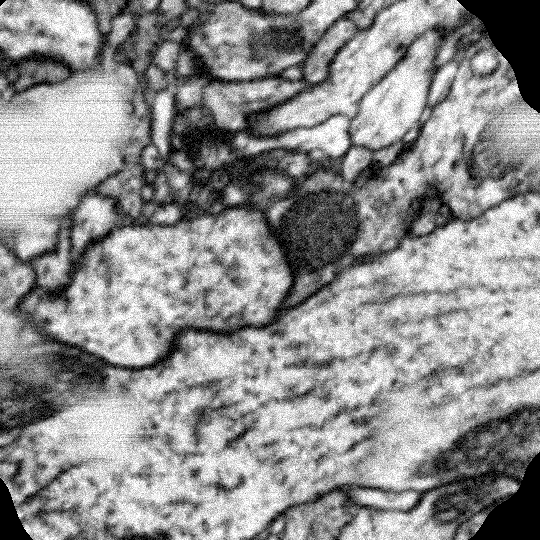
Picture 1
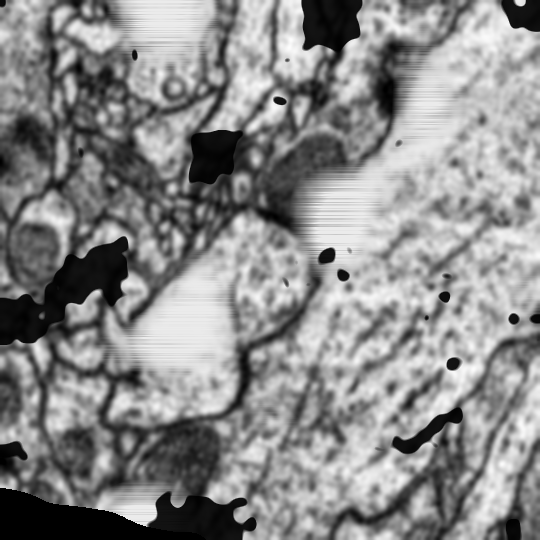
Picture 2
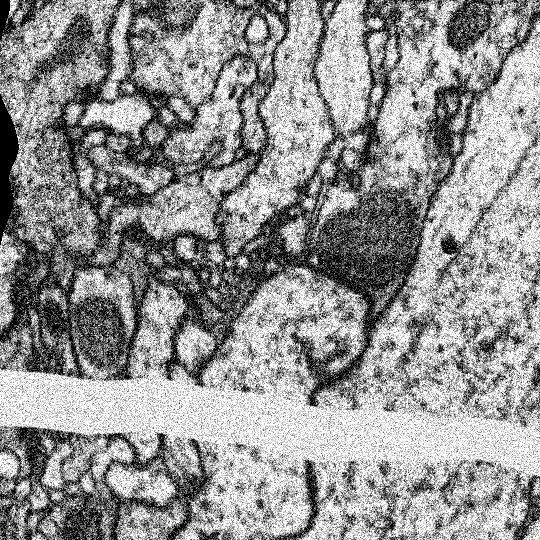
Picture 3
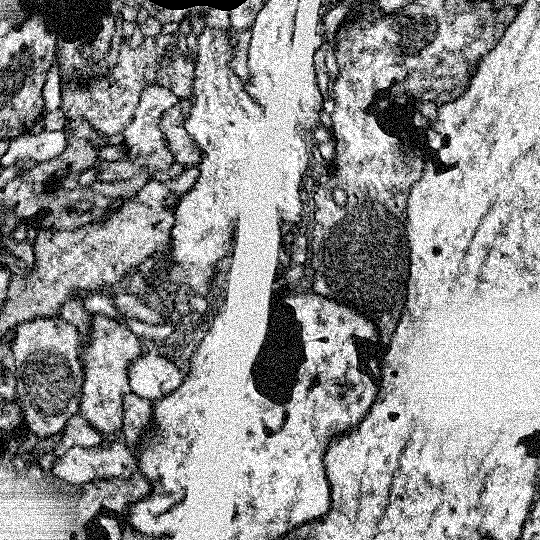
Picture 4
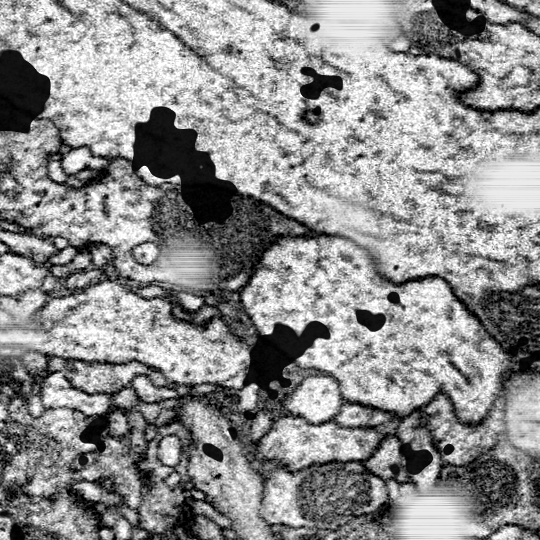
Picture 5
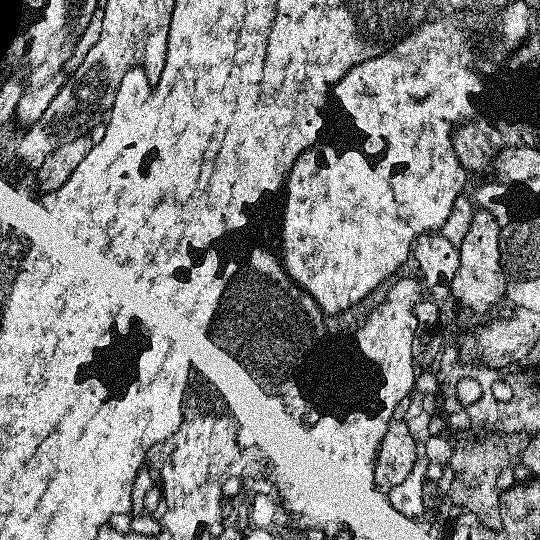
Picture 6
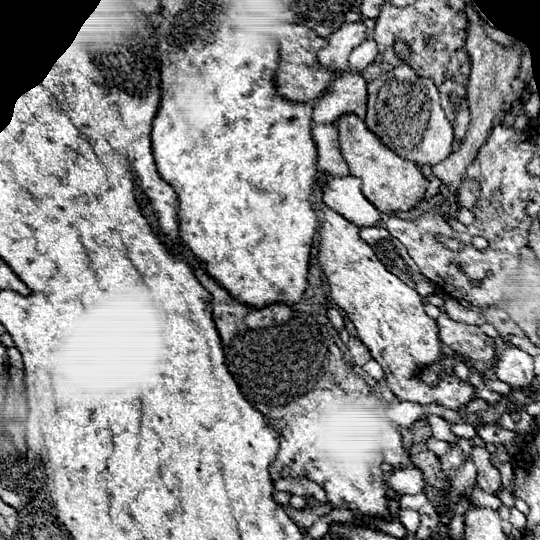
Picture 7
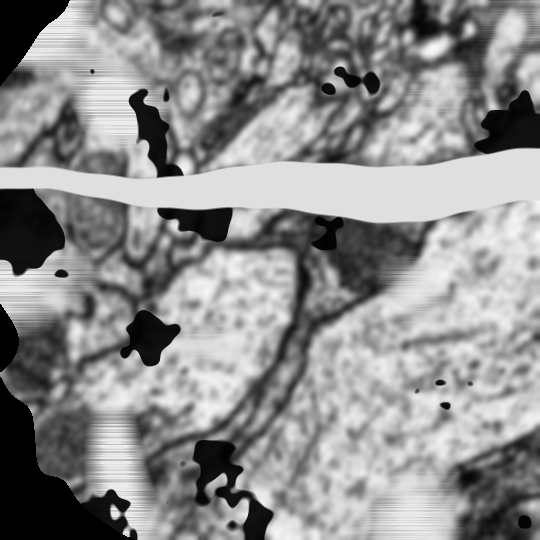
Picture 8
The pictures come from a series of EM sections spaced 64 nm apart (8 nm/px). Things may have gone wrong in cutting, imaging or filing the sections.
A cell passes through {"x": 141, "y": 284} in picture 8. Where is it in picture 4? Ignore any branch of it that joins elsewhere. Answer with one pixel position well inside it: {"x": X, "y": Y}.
{"x": 79, "y": 433}

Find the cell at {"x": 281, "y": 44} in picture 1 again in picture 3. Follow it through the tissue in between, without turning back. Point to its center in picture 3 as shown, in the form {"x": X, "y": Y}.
{"x": 219, "y": 119}

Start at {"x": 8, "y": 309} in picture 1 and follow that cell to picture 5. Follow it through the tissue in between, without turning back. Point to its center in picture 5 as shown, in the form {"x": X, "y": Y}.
{"x": 460, "y": 442}

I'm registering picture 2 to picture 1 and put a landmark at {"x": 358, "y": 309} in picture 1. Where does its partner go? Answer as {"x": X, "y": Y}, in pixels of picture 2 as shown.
{"x": 390, "y": 215}

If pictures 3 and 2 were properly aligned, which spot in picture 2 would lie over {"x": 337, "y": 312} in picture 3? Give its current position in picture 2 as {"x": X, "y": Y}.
{"x": 276, "y": 274}

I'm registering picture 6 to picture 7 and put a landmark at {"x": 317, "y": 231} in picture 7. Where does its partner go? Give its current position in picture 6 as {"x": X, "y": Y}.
{"x": 395, "y": 271}

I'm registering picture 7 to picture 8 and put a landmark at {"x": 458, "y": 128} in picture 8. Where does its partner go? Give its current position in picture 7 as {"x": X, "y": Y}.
{"x": 298, "y": 467}

